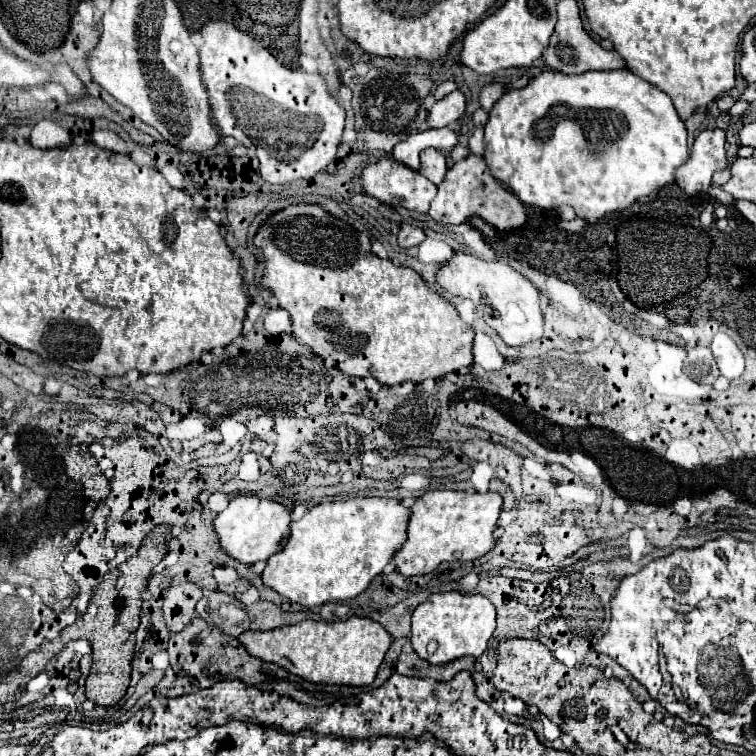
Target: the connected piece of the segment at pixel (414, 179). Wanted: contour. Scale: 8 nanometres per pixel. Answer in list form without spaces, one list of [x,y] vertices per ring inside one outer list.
[[[379,158],[377,162],[365,166],[359,176],[359,182],[361,182],[365,194],[379,200],[381,204],[391,206],[391,208],[401,206],[401,208],[407,208],[407,210],[413,210],[419,214],[427,214],[429,202],[437,194],[437,186],[433,182],[425,180],[425,176],[421,176],[419,172],[415,172],[411,168],[405,168],[405,164],[401,164],[393,158]]]

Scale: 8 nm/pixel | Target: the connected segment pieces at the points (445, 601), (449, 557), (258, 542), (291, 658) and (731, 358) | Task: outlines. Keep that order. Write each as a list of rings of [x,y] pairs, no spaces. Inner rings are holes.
[[[443,592],[431,594],[427,602],[419,604],[413,612],[411,626],[411,644],[415,652],[431,664],[447,664],[463,656],[481,656],[487,648],[487,642],[495,630],[495,606],[481,594],[461,594],[461,592]],[[429,642],[437,642],[437,650],[429,652]]]
[[[429,490],[423,492],[411,506],[407,522],[407,538],[399,552],[393,554],[393,564],[403,576],[423,576],[433,572],[441,562],[467,562],[481,558],[495,546],[493,530],[501,512],[501,496],[495,492],[453,492]]]
[[[257,496],[231,498],[229,506],[223,512],[219,512],[213,520],[213,528],[221,550],[241,564],[255,564],[259,560],[267,560],[269,556],[273,556],[281,548],[283,540],[289,538],[289,524],[291,510],[273,500]]]
[[[359,616],[339,622],[305,620],[295,626],[265,632],[247,630],[239,636],[239,640],[253,658],[273,662],[311,684],[333,686],[369,686],[393,642],[391,634],[379,622]]]
[[[717,334],[711,342],[711,352],[715,356],[721,376],[733,380],[743,374],[745,358],[743,358],[741,350],[737,348],[737,344],[733,342],[733,338],[729,338],[727,334]]]

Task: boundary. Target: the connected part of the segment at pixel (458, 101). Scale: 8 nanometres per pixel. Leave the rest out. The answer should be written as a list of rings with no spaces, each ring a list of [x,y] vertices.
[[[455,90],[443,100],[435,102],[433,108],[429,110],[429,128],[443,128],[461,120],[465,114],[465,104],[467,100],[461,90]]]

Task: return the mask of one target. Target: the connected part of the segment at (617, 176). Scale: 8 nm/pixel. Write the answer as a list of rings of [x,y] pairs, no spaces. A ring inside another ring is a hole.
[[[625,68],[577,76],[541,72],[529,86],[505,92],[491,110],[485,126],[485,160],[499,182],[507,184],[507,188],[526,205],[557,210],[559,206],[569,204],[579,218],[590,224],[673,184],[675,170],[687,158],[687,130],[677,116],[671,98]],[[677,138],[683,138],[683,142],[677,144]]]

